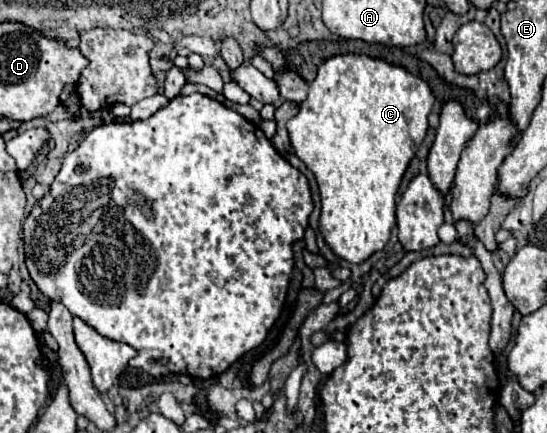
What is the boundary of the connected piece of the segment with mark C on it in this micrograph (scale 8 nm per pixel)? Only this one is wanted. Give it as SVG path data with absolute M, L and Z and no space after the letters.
M340 54L320 64L306 100L300 104L298 114L288 122L288 134L296 156L316 176L322 196L320 232L340 258L360 264L386 246L390 230L396 224L394 196L404 170L426 136L428 114L432 112L434 102L436 98L430 92L430 86L420 76L380 58Z

